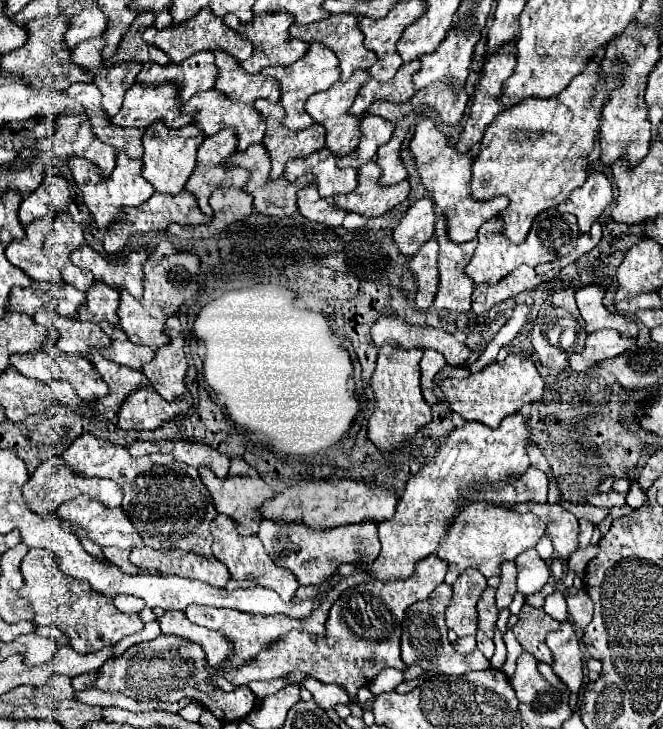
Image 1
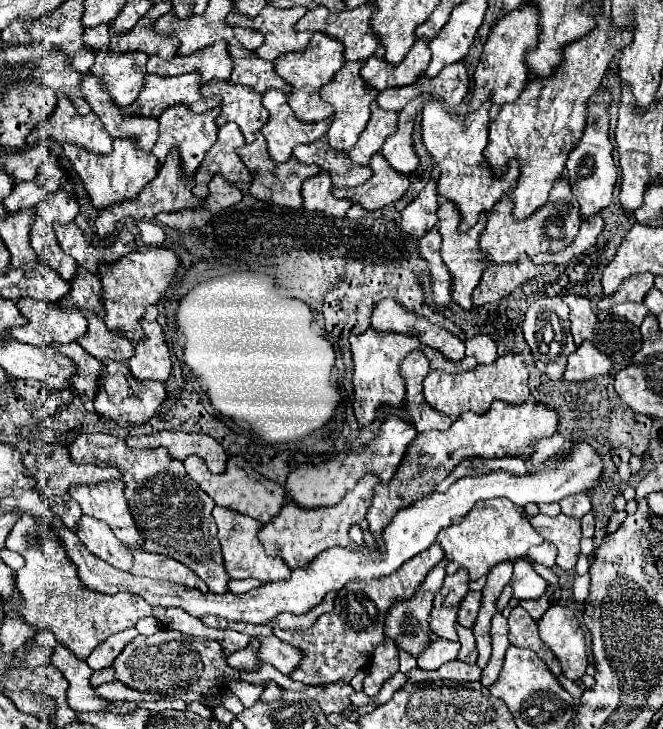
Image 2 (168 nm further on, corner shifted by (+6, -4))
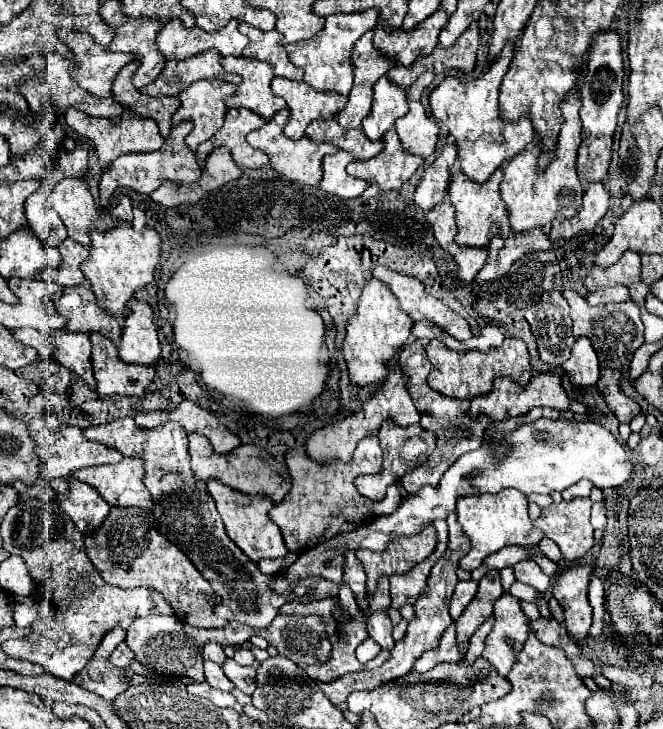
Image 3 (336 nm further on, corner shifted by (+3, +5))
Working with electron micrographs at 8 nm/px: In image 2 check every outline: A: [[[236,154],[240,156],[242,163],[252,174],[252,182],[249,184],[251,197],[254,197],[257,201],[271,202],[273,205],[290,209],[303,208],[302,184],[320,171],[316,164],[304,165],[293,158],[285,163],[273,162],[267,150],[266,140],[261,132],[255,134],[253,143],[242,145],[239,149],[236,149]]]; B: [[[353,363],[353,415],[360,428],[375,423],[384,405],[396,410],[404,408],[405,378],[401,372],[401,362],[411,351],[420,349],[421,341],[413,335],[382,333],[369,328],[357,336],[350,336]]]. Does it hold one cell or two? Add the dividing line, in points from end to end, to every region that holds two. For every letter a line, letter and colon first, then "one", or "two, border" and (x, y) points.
A: one
B: one

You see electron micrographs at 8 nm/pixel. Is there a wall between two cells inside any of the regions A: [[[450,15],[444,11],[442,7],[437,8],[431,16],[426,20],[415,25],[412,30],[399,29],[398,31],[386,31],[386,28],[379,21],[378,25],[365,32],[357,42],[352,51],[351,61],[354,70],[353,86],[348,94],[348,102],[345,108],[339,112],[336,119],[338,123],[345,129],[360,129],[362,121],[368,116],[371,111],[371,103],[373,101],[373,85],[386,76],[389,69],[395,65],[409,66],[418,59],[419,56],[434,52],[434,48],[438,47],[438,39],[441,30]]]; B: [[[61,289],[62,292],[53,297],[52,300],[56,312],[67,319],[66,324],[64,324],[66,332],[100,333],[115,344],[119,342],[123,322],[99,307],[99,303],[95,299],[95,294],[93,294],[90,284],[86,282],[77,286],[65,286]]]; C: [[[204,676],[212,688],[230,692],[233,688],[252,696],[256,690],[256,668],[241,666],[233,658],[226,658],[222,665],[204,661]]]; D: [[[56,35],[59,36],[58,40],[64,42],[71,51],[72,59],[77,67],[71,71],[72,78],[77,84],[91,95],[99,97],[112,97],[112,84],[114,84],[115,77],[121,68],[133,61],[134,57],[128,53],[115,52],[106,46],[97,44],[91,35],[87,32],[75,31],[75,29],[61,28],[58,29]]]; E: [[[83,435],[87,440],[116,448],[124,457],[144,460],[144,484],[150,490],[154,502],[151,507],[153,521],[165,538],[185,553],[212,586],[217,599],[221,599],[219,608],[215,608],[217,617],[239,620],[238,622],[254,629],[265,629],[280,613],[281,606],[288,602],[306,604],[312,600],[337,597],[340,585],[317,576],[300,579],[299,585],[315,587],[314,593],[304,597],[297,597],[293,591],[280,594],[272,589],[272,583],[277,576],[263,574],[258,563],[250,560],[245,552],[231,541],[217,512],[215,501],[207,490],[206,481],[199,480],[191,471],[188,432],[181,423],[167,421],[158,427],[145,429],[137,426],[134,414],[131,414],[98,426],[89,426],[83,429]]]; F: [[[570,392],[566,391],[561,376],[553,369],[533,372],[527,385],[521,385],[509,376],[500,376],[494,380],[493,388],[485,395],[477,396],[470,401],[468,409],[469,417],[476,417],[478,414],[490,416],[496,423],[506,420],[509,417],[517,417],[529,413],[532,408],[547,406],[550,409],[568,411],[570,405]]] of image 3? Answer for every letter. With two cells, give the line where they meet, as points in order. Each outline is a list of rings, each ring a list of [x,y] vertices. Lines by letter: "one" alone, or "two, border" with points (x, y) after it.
A: two, border (374, 29), (373, 45), (389, 56), (395, 64)
B: one
C: two, border (222, 665), (221, 669), (224, 675), (235, 687)
D: one
E: one
F: one

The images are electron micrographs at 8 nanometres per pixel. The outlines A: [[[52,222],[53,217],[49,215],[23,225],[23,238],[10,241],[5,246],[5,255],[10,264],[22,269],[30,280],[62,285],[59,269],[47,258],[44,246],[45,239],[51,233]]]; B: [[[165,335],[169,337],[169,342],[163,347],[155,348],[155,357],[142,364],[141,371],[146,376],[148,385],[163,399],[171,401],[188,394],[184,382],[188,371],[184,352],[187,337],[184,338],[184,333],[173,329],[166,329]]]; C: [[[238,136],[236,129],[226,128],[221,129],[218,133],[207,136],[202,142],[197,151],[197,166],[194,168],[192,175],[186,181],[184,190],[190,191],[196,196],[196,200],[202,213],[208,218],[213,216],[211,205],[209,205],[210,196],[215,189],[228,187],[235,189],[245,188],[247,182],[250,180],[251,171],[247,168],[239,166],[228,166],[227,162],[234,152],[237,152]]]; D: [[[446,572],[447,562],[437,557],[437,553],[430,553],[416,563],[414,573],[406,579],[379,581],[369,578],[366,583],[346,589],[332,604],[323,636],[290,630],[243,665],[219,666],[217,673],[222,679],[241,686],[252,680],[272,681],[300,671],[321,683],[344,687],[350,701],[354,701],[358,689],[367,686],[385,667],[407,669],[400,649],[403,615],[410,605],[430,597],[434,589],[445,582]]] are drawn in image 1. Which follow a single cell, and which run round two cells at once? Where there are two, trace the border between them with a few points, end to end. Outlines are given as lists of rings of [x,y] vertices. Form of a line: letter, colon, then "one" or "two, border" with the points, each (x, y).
A: one
B: one
C: one
D: one

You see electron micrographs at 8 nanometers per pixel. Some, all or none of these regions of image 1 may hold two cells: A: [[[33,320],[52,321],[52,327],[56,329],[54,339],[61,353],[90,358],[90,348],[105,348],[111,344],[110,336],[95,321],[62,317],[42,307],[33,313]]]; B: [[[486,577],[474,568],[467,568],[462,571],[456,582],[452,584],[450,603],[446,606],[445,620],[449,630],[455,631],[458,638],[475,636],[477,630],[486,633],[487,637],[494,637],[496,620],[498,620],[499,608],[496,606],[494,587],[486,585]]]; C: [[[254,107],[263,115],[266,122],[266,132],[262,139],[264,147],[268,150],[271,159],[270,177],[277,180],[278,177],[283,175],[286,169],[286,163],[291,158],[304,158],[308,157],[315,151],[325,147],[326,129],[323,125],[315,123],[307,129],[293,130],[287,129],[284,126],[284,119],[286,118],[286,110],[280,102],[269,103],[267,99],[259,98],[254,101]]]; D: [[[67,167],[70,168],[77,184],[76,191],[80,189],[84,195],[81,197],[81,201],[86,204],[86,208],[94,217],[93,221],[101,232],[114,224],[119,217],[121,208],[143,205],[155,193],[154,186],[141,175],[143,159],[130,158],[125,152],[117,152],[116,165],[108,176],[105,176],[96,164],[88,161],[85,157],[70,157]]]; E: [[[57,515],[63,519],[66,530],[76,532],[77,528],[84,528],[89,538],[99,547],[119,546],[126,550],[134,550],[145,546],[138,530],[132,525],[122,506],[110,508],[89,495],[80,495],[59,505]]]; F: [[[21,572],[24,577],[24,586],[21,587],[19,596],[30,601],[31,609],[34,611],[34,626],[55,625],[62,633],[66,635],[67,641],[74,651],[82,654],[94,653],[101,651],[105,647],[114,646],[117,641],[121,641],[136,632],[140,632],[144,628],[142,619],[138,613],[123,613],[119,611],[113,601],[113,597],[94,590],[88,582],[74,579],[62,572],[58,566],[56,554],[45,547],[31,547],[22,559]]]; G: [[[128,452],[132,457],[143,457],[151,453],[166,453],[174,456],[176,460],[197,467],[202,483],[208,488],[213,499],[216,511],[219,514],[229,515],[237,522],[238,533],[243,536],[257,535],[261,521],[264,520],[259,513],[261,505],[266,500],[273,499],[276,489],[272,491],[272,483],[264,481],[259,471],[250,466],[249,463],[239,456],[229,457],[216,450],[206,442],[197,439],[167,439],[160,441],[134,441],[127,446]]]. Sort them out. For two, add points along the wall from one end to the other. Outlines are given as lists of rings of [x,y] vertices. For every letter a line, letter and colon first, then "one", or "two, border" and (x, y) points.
A: one
B: two, border (486, 585), (475, 605), (476, 626), (479, 629)
C: one
D: one
E: one
F: one
G: two, border (231, 457), (228, 472), (223, 478), (217, 476), (207, 466), (203, 465), (197, 468)

